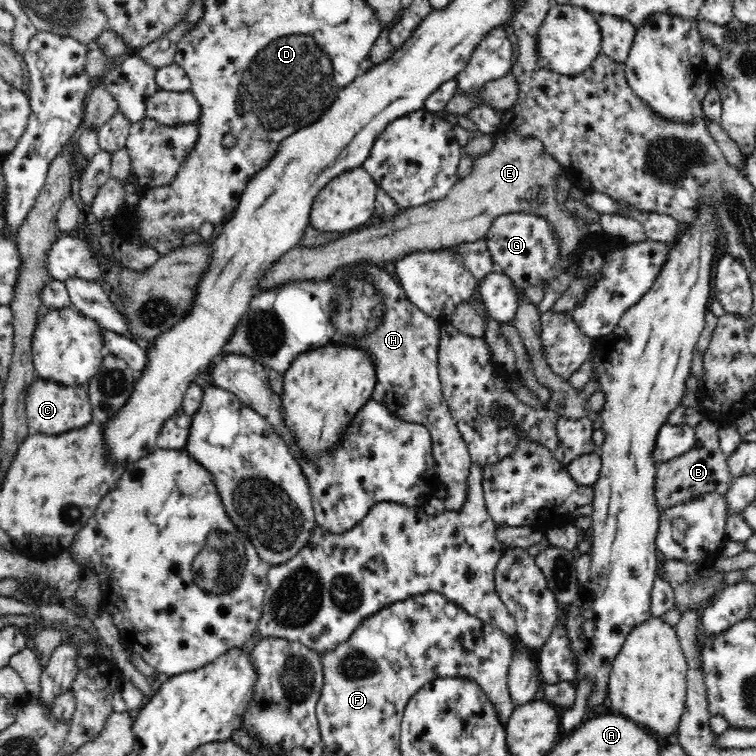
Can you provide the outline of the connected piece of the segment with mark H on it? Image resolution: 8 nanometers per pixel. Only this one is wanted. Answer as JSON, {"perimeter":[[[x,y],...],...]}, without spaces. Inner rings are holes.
{"perimeter":[[[366,264],[360,268],[342,270],[328,280],[294,281],[278,286],[270,292],[258,292],[249,302],[249,309],[237,322],[233,334],[229,336],[222,352],[214,363],[224,356],[247,356],[260,366],[284,374],[294,359],[302,353],[328,343],[344,343],[366,347],[376,361],[376,388],[372,399],[386,406],[392,414],[405,422],[418,423],[430,432],[436,471],[447,489],[442,490],[444,506],[448,511],[462,510],[468,498],[468,479],[471,474],[471,458],[446,397],[442,390],[438,371],[438,346],[443,323],[422,312],[412,304],[395,276],[388,273],[386,264]]]}

